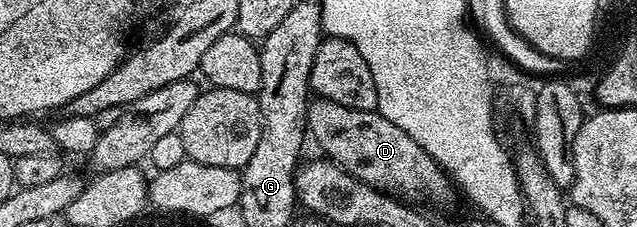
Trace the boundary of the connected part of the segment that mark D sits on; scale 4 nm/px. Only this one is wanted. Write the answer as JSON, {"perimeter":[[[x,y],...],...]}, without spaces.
{"perimeter":[[[317,97],[309,101],[307,122],[309,135],[314,136],[323,153],[371,188],[389,194],[408,194],[407,199],[412,202],[420,202],[416,200],[423,196],[436,204],[451,198],[454,184],[448,173],[414,138],[380,112],[358,110]]]}

